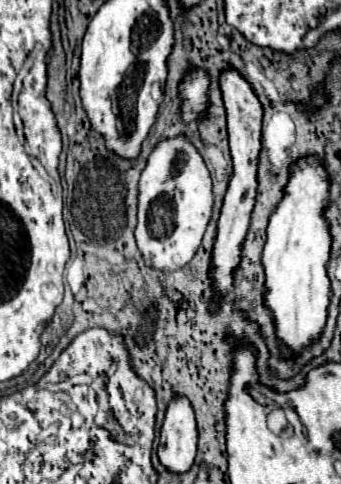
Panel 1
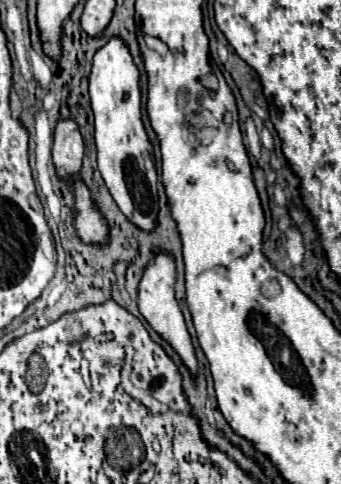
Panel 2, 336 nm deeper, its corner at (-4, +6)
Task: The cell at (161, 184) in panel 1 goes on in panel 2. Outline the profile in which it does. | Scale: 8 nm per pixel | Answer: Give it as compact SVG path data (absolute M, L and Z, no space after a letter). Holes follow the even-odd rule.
M158 254L146 268L142 280L140 280L140 294L138 294L138 308L142 312L142 316L150 322L150 326L162 336L166 338L172 348L180 354L180 358L184 360L184 364L190 368L190 372L196 374L198 364L196 364L196 356L194 356L194 348L190 342L190 334L186 330L184 324L184 316L178 308L178 302L174 298L174 280L176 280L176 266L174 266L174 258L170 254Z

